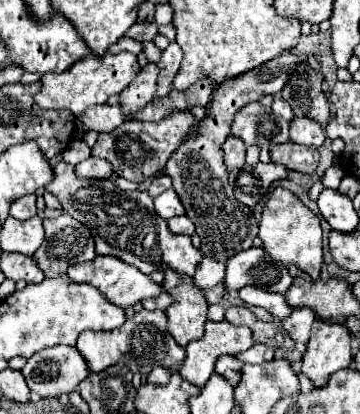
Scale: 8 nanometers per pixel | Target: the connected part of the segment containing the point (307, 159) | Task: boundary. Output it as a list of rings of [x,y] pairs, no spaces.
[[[284,143],[284,145],[272,145],[270,157],[274,163],[284,165],[286,169],[300,171],[300,173],[314,173],[318,167],[316,153],[310,147],[296,145],[296,143]]]

